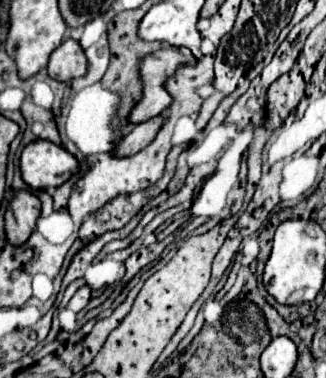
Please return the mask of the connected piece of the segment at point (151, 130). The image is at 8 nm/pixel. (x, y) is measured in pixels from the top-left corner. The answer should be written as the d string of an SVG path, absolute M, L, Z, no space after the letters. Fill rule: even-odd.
M156 116L156 118L150 118L138 126L134 126L130 130L130 134L126 134L118 144L116 144L116 150L112 150L112 156L132 156L140 150L144 150L158 134L160 126L162 126L162 116Z

